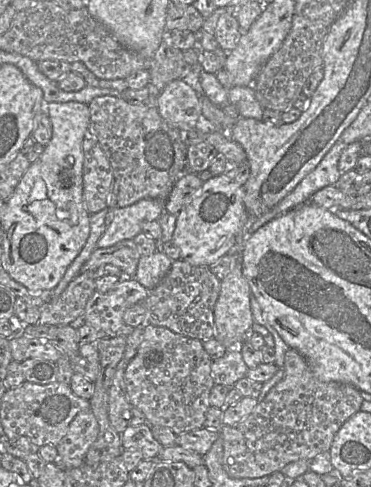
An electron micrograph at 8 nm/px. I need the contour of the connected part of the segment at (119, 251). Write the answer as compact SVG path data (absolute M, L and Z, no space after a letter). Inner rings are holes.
M123 240L111 247L96 248L80 272L95 270L103 264L119 267L127 277L134 277L141 254L133 240Z

